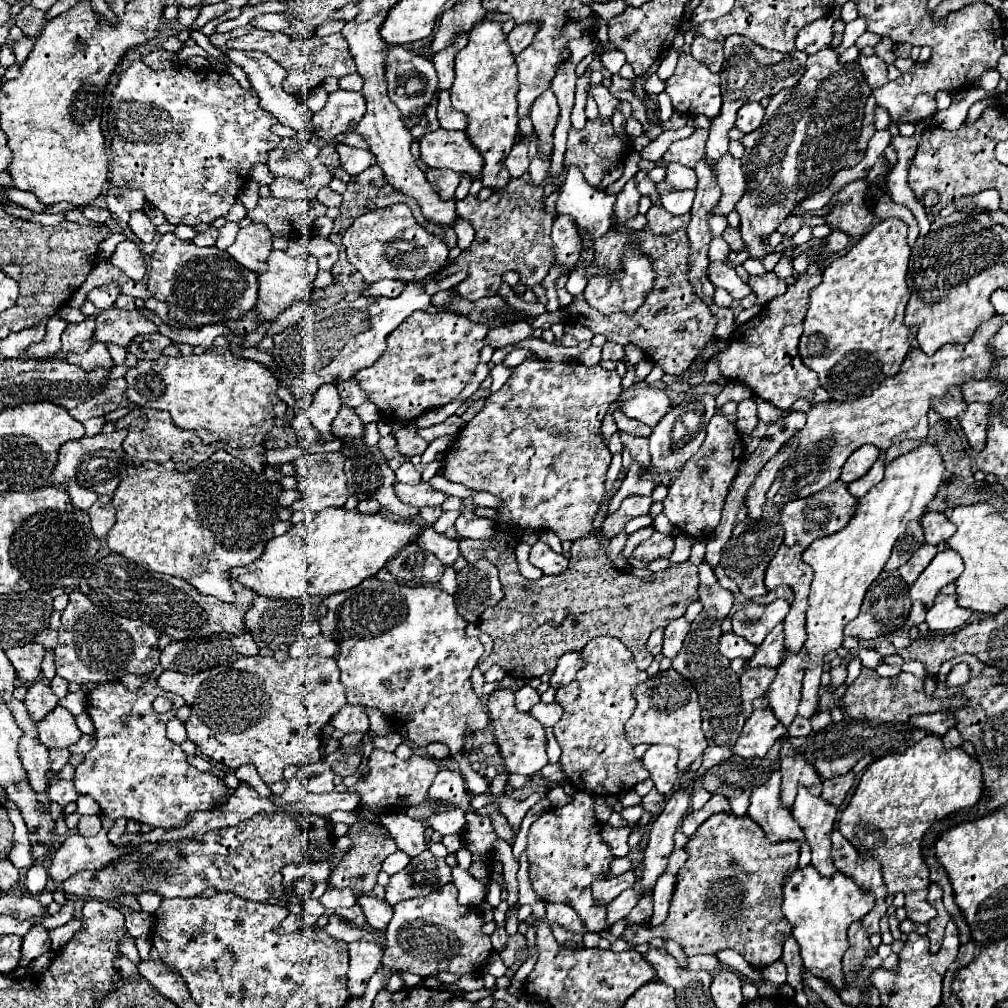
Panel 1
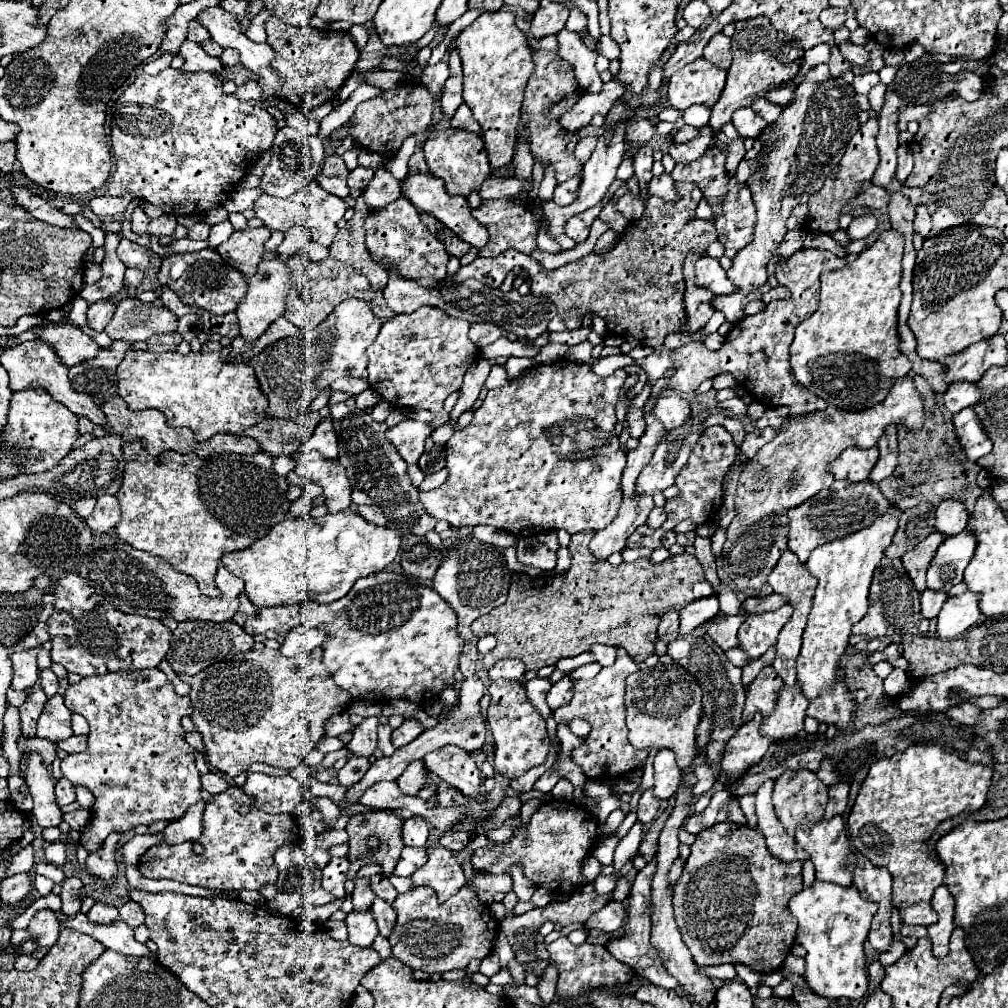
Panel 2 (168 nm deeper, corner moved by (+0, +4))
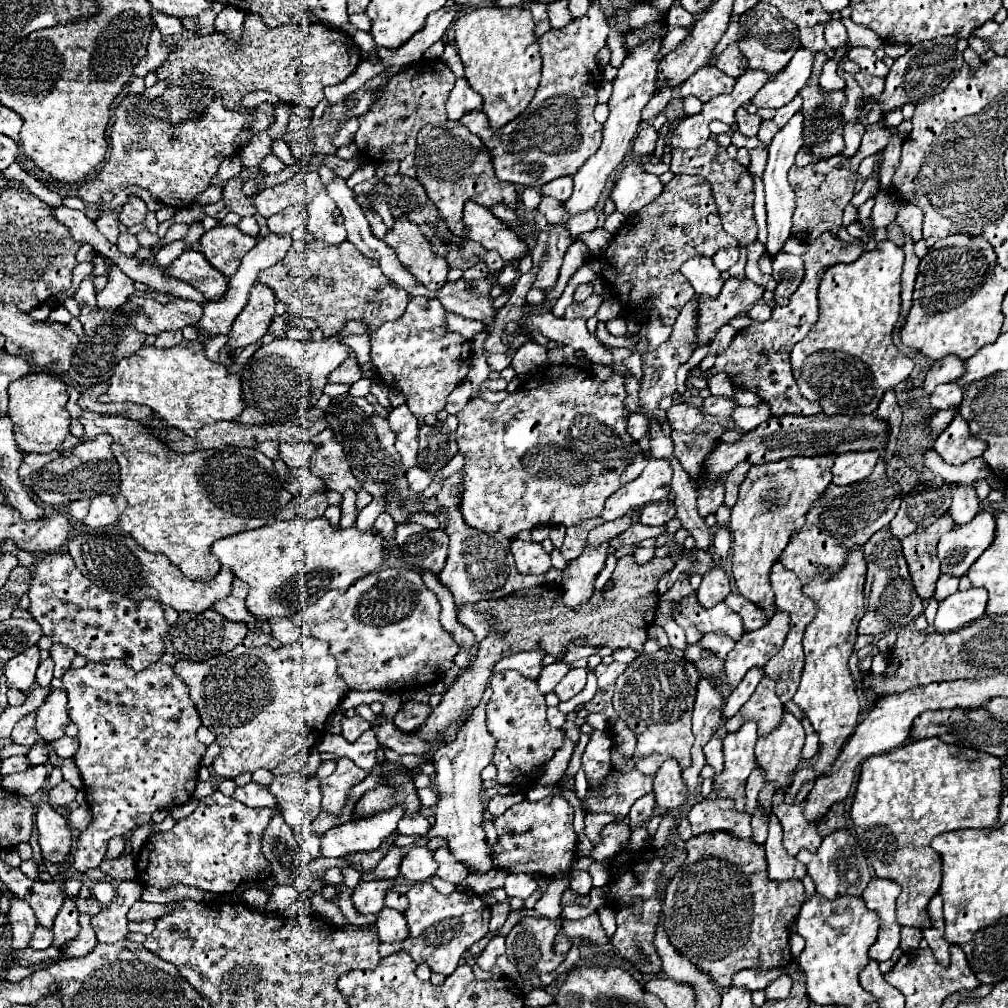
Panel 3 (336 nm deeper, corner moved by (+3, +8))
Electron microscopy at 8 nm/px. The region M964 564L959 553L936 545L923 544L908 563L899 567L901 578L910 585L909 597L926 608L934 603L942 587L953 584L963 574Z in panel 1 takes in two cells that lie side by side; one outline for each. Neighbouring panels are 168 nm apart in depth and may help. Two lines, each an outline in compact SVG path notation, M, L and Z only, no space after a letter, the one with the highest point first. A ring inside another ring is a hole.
M923 544L921 548L913 553L908 563L899 567L898 573L901 574L901 578L907 584L912 585L919 578L919 575L923 573L923 570L927 568L927 565L931 563L931 560L937 556L938 550L939 547L936 545Z
M939 547L937 556L931 560L919 578L910 585L909 597L912 602L919 601L926 608L934 603L935 596L942 587L953 584L963 574L964 564L959 553Z

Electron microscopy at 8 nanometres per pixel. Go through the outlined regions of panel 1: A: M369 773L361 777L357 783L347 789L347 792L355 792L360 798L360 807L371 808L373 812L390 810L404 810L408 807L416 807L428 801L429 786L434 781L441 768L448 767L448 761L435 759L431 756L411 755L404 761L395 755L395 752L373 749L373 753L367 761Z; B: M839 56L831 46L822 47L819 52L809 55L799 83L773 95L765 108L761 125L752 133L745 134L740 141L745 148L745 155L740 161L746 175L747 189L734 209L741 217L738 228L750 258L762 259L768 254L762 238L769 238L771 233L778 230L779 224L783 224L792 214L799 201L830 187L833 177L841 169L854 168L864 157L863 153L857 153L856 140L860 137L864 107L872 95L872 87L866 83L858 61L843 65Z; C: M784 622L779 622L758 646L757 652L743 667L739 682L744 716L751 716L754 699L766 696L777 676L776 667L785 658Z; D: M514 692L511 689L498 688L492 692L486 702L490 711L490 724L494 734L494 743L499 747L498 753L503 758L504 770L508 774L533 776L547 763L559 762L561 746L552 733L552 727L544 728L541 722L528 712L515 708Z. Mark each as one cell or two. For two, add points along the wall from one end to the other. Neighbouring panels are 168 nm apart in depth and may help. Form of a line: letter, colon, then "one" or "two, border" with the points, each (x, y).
A: one
B: one
C: two, border (745, 664), (749, 666), (769, 665), (775, 668)
D: two, border (545, 728), (544, 749), (550, 761)

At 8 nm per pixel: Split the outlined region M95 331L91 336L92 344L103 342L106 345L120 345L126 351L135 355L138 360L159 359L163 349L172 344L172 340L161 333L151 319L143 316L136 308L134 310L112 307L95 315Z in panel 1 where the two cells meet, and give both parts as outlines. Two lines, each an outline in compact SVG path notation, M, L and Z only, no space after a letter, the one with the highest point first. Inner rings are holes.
M112 307L95 315L95 331L92 344L103 342L106 345L120 345L127 348L137 335L158 333L158 327L151 319L134 310Z
M146 333L133 338L126 351L135 355L138 360L154 360L159 359L163 349L171 344L172 340L161 333Z

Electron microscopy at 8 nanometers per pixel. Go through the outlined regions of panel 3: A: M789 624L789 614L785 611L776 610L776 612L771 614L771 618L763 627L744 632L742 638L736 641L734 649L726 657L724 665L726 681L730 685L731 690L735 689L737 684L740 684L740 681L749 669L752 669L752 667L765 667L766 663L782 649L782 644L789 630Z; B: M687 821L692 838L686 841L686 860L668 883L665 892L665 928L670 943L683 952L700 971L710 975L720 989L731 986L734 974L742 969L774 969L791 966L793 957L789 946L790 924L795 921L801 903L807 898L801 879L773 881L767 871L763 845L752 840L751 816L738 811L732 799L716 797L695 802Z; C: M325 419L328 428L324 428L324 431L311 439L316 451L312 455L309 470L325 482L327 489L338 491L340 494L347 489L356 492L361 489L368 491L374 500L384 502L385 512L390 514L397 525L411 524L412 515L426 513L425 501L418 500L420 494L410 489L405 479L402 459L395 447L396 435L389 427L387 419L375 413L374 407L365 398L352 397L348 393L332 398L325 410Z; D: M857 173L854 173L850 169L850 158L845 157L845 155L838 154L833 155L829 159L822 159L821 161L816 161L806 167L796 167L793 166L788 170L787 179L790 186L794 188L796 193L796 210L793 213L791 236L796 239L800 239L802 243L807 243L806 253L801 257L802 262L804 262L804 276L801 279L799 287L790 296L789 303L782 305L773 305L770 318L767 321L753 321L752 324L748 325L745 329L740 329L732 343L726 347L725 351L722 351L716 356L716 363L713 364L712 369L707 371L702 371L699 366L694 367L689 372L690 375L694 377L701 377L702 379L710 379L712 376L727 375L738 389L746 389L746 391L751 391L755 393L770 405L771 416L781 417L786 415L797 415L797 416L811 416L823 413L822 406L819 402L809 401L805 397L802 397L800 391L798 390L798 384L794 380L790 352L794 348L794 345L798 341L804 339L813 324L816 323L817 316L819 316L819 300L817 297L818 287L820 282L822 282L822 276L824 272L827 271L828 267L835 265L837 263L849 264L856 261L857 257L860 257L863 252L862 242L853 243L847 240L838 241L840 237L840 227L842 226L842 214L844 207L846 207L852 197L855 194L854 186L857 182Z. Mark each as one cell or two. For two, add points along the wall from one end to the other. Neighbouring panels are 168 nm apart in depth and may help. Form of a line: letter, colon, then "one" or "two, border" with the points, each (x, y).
A: one
B: two, border (692, 836), (711, 830), (725, 830), (742, 838), (750, 838)
C: two, border (328, 427), (342, 447), (344, 457), (361, 488)
D: two, border (837, 236), (824, 231), (808, 244)

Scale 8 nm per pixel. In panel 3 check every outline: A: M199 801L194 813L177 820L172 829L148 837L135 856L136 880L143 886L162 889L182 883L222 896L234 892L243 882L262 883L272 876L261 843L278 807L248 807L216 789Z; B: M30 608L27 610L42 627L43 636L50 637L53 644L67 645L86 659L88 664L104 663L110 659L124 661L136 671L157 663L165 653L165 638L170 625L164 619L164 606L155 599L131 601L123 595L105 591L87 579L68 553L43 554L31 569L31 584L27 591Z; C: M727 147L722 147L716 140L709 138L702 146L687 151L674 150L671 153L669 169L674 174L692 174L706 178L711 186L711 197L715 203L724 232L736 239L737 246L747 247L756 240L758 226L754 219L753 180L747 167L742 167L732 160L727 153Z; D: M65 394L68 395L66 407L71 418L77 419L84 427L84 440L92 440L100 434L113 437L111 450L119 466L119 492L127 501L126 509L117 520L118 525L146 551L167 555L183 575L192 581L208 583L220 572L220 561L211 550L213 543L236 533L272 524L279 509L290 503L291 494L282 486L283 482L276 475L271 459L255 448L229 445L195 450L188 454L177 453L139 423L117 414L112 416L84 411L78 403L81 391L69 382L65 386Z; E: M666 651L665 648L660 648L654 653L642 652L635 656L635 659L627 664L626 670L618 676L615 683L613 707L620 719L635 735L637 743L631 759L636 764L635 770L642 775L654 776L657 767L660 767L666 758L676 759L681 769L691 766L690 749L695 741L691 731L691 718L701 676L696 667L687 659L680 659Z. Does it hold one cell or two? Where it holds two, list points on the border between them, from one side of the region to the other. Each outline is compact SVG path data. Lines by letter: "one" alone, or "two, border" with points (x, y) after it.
A: one
B: one
C: one
D: one
E: one

